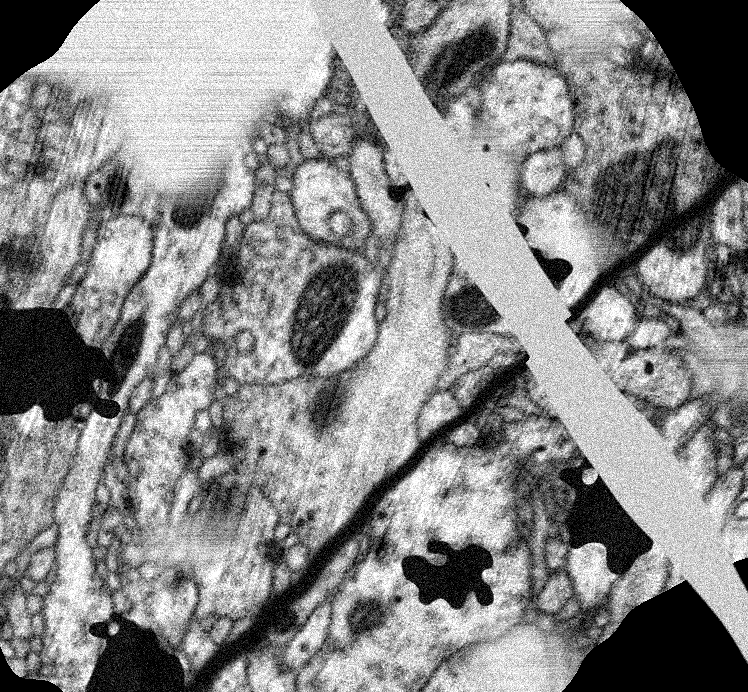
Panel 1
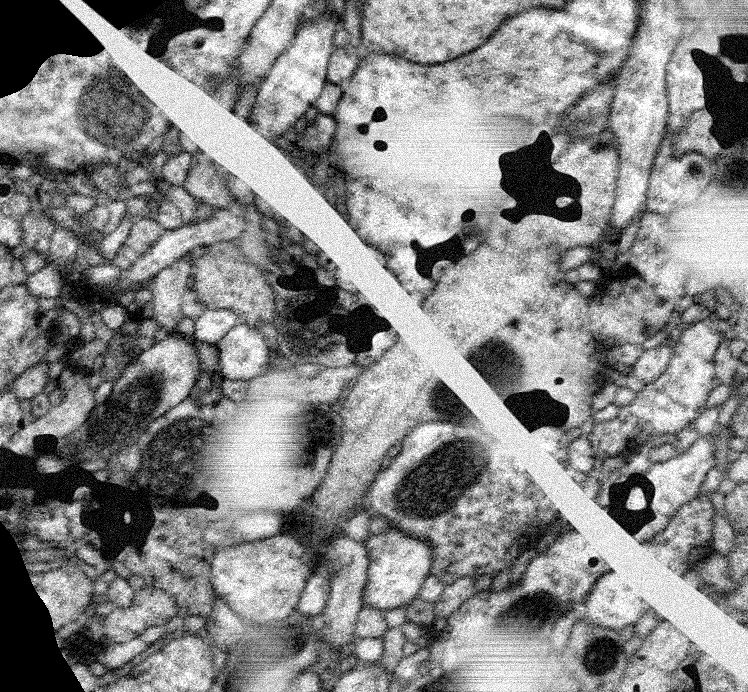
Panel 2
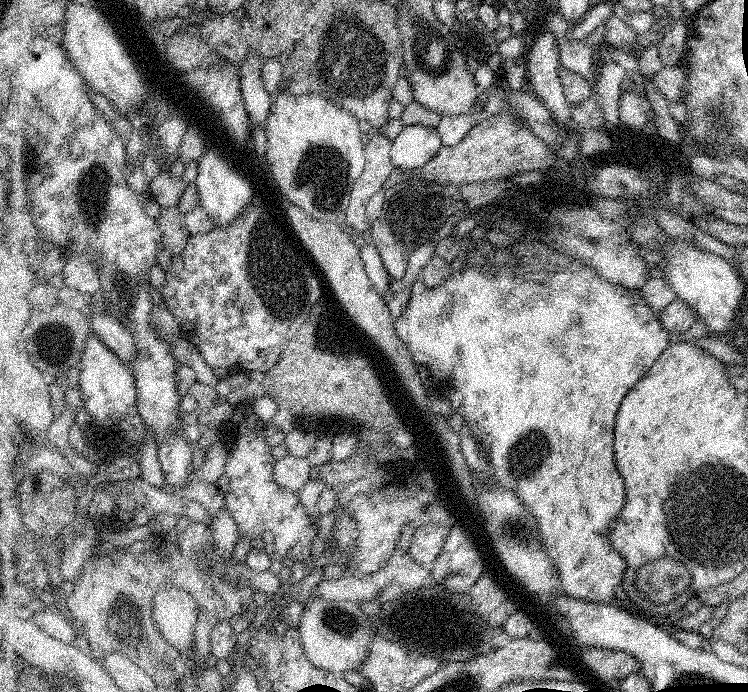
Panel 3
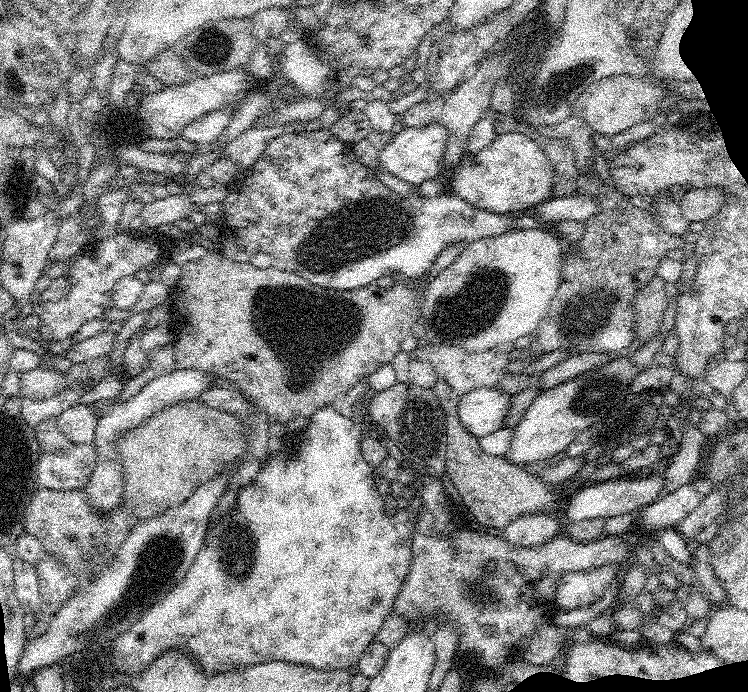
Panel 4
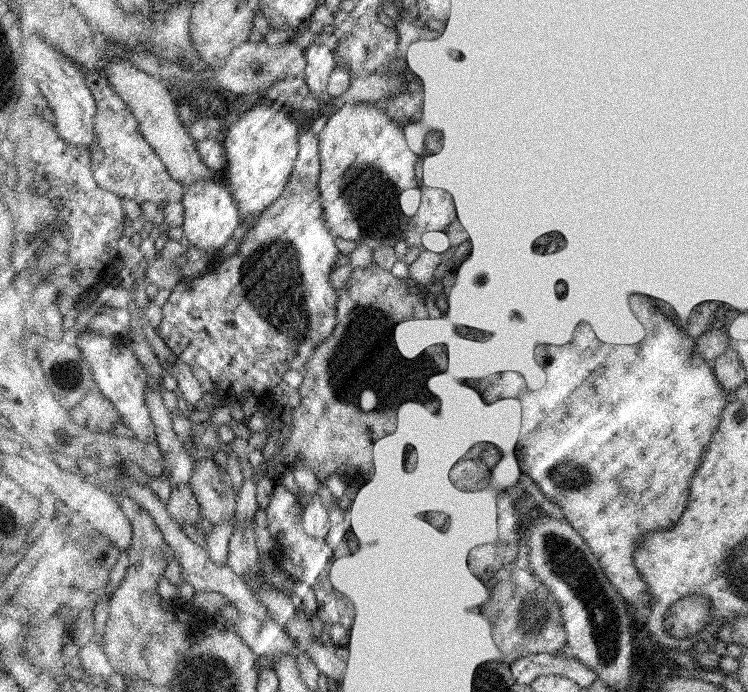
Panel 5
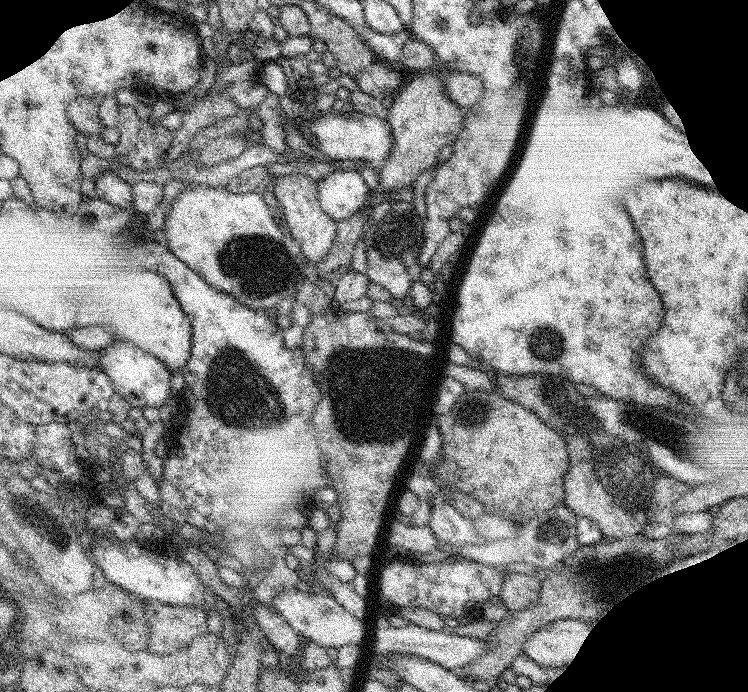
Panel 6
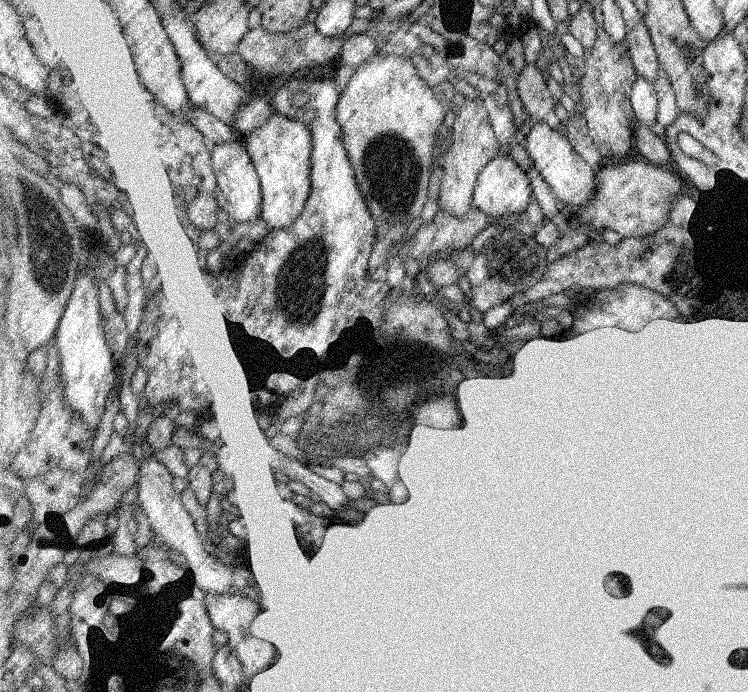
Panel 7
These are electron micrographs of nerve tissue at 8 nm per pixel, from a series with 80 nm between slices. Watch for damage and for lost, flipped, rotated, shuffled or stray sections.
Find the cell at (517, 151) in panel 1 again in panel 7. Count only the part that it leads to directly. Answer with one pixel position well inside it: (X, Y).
(282, 154)

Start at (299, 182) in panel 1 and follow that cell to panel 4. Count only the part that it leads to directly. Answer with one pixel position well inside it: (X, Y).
(415, 156)

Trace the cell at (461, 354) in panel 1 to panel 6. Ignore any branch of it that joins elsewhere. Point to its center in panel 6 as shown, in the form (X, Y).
(315, 229)

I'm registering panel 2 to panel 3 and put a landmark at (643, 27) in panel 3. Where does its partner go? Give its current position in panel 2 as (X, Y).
(53, 206)

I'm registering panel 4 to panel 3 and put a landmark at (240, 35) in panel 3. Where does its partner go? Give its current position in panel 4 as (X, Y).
(593, 193)

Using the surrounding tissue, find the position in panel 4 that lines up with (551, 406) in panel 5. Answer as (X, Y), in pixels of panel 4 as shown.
(311, 501)

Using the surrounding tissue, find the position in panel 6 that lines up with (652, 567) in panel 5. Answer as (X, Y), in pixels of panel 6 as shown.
(686, 373)

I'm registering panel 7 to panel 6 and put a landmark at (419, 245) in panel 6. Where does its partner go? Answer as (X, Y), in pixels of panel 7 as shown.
(525, 286)

